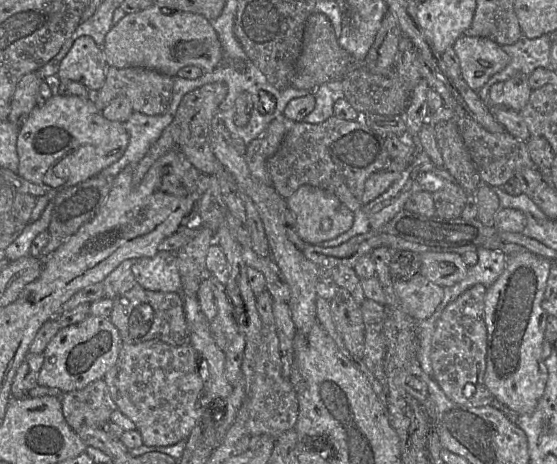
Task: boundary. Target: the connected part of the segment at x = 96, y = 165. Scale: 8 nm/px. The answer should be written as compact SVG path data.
M53 95L43 106L36 106L20 128L17 173L53 194L98 175L122 157L128 143L125 124L106 119L93 100Z

